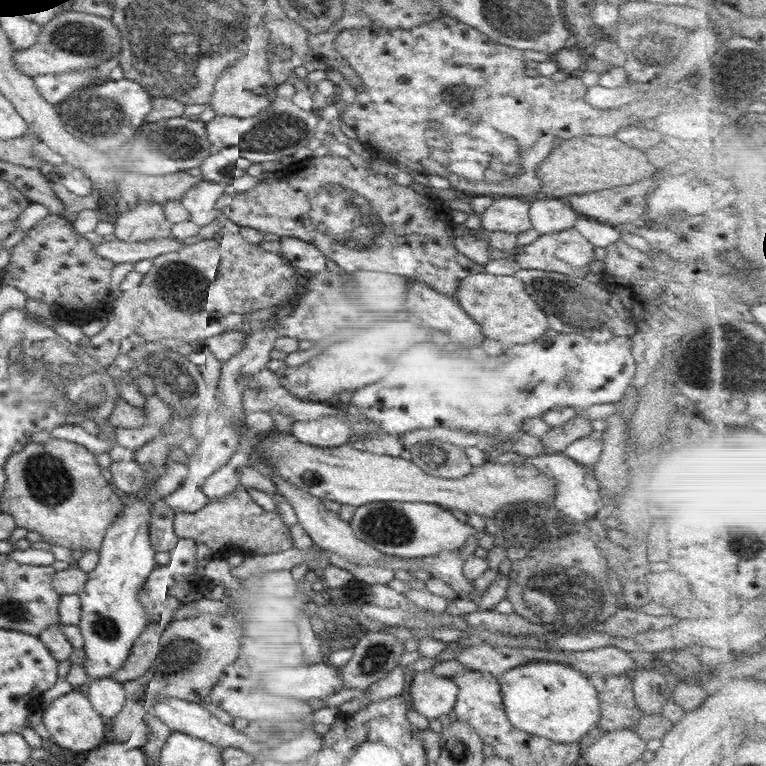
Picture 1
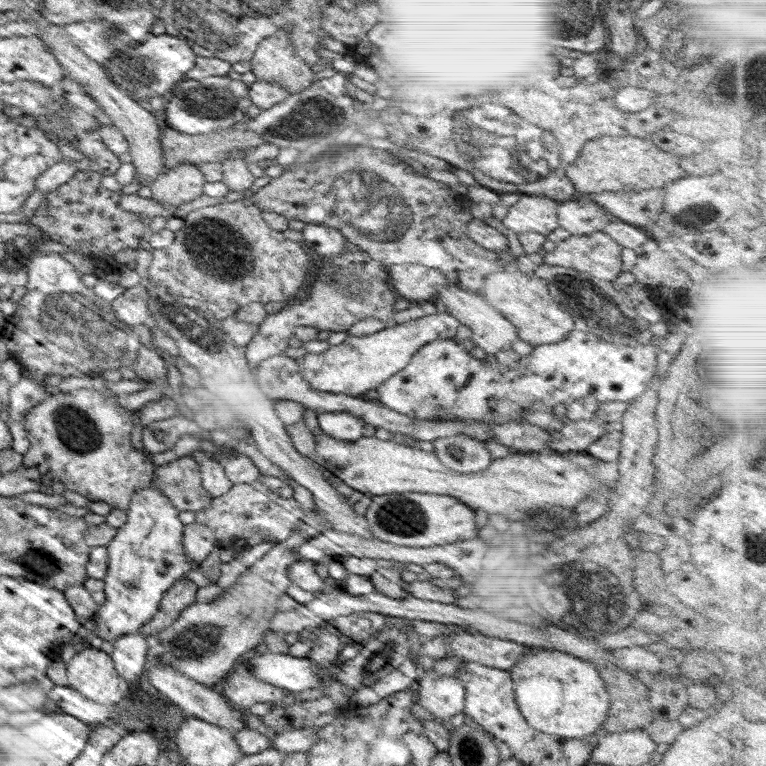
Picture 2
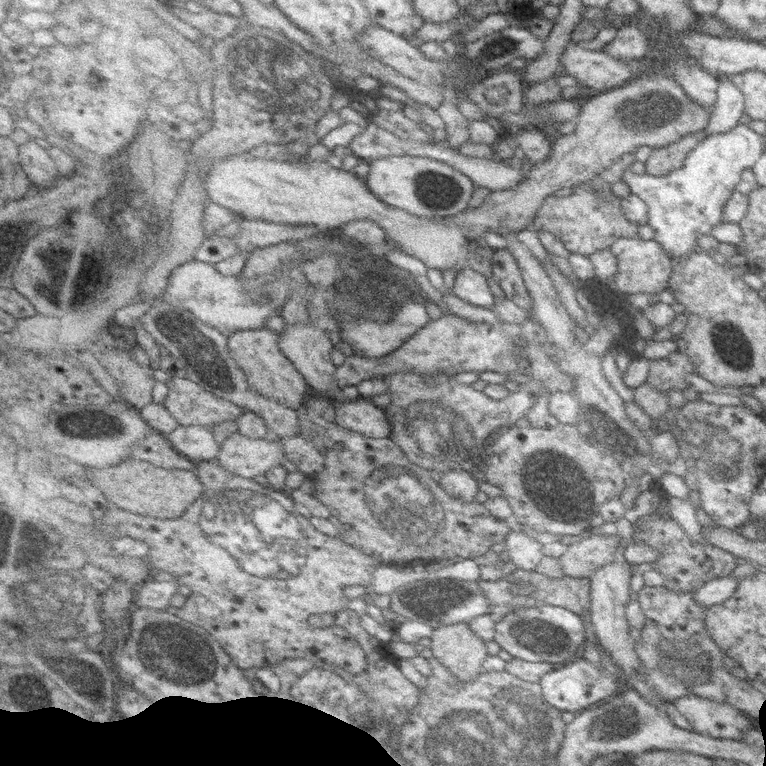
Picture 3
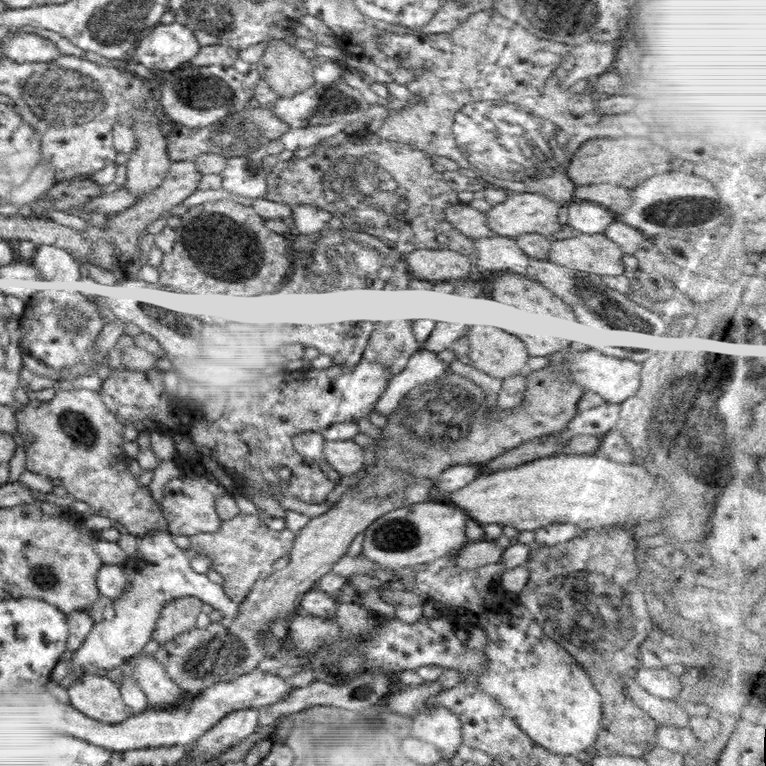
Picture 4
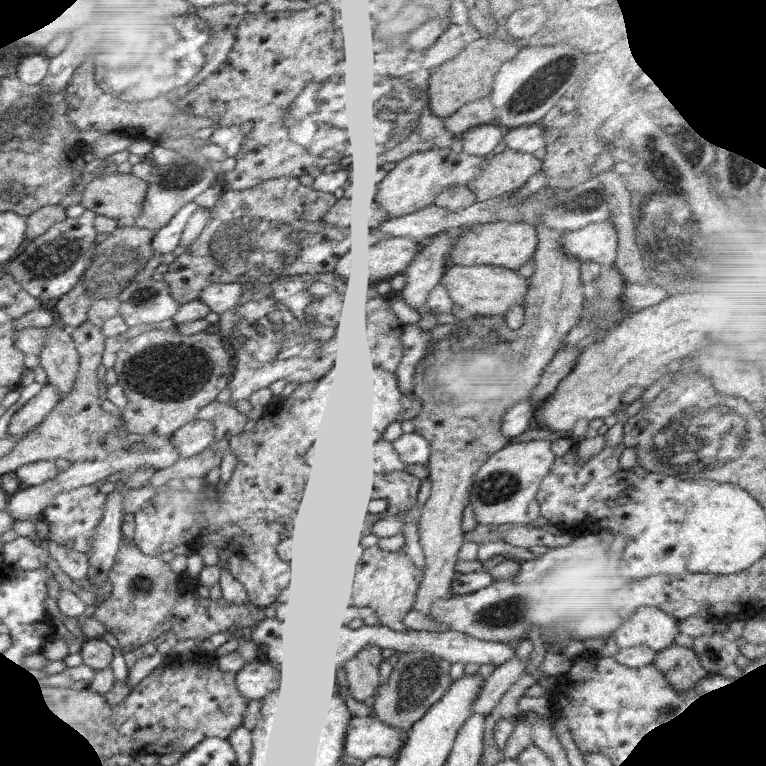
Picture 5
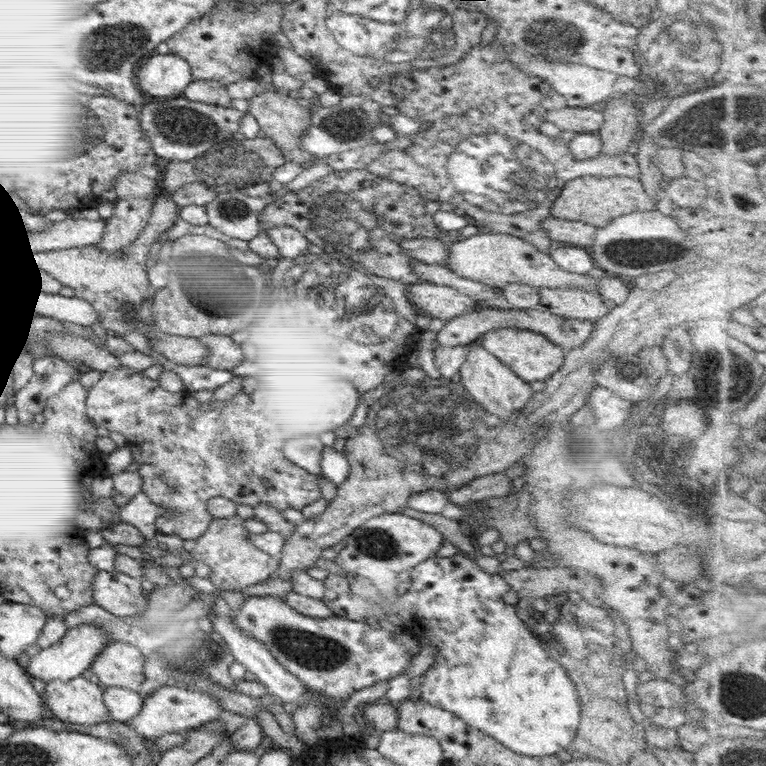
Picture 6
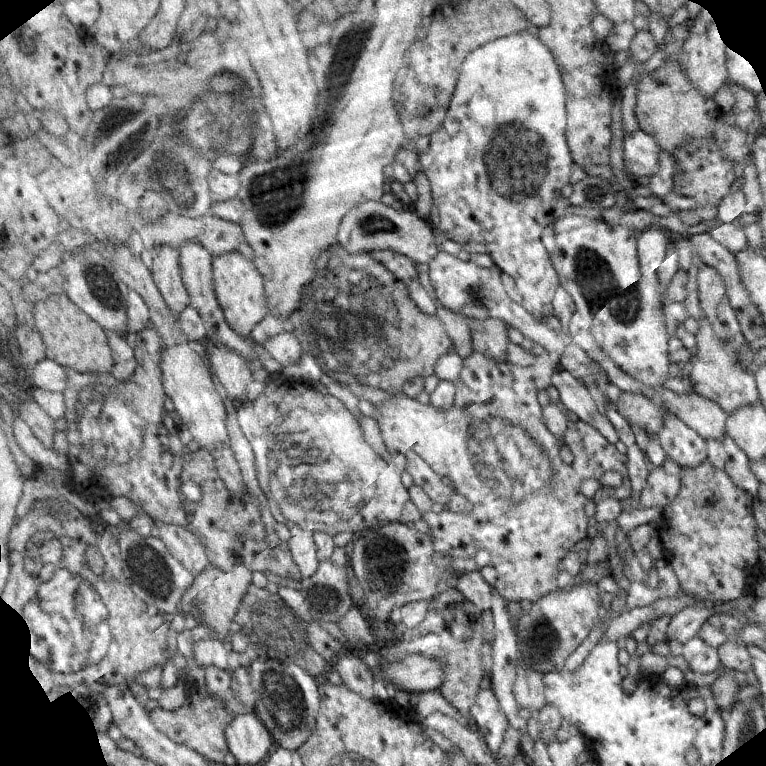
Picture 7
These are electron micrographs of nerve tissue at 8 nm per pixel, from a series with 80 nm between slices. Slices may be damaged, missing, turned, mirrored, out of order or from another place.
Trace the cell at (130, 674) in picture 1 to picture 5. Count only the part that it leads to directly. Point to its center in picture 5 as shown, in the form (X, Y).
(362, 671)

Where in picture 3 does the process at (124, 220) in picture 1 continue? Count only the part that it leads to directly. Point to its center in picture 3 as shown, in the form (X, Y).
(580, 559)

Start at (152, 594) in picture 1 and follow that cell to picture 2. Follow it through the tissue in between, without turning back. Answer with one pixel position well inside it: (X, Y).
(197, 540)

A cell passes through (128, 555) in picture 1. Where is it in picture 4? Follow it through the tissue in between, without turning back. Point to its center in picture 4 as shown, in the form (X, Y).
(160, 572)

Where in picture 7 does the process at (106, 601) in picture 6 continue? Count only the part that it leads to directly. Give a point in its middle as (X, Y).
(688, 449)

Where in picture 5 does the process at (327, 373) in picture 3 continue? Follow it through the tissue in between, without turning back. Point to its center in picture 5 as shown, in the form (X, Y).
(484, 289)

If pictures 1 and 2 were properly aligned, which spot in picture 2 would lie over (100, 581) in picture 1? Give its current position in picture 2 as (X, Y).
(123, 536)

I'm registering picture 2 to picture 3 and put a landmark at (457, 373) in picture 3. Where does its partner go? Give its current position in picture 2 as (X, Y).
(341, 343)

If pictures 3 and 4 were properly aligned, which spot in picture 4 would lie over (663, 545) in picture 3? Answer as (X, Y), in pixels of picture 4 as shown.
(105, 212)

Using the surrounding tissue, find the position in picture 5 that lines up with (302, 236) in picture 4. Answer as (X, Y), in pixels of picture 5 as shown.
(230, 317)

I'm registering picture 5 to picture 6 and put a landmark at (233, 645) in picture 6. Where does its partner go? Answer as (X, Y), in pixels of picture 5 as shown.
(436, 655)

